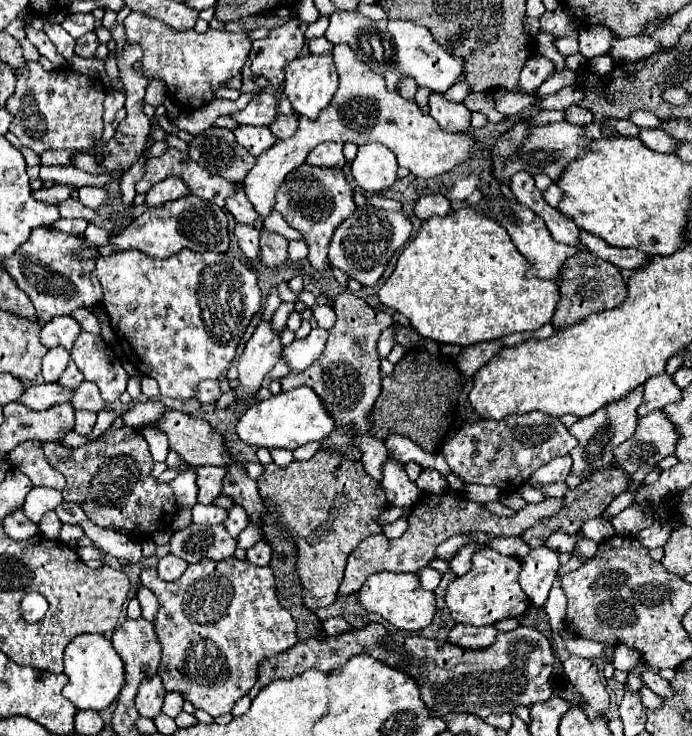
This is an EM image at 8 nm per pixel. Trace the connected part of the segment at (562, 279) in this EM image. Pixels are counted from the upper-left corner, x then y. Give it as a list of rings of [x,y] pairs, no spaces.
[[[579,251],[577,255],[565,261],[559,275],[559,291],[561,291],[561,301],[551,319],[553,325],[557,327],[555,331],[563,331],[601,309],[617,307],[625,299],[625,281],[615,265],[591,255],[589,251]]]

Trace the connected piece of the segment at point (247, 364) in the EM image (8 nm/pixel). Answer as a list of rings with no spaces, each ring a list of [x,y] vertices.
[[[261,319],[261,323],[257,325],[255,333],[247,341],[247,345],[239,357],[239,363],[237,363],[241,383],[237,387],[235,399],[245,397],[247,405],[255,403],[253,395],[261,387],[265,375],[279,361],[281,349],[283,349],[281,333],[275,333],[271,319]]]

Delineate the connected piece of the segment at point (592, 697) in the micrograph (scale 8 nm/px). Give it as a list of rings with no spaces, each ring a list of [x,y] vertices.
[[[571,655],[563,663],[563,671],[569,677],[569,681],[581,691],[581,695],[585,699],[583,709],[587,711],[587,715],[595,717],[595,715],[605,713],[605,709],[609,705],[609,695],[607,695],[603,679],[599,677],[597,665],[591,659]]]

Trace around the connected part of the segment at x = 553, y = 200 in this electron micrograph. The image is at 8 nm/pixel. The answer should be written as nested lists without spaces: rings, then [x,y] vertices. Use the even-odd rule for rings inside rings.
[[[551,183],[549,189],[543,193],[543,197],[545,197],[545,201],[547,201],[551,207],[557,207],[557,203],[561,203],[563,191],[561,191],[561,187],[559,187],[557,183]]]

